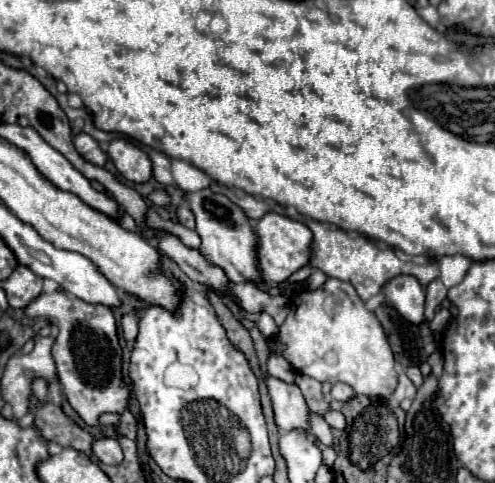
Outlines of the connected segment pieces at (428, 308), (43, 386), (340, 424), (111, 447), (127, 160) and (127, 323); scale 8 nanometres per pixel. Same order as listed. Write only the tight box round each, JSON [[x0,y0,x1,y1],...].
[[425,280,448,322],[32,378,48,403],[324,412,346,430],[94,438,122,464],[108,138,152,184],[122,314,138,342]]

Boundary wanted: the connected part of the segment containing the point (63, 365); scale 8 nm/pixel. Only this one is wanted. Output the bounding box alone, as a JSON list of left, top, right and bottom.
[26,292,134,426]

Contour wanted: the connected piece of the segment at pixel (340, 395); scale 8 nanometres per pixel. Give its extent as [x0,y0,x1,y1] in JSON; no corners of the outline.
[330,384,354,402]

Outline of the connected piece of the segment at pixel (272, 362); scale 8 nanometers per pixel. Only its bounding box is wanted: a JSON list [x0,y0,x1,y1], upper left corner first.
[268,354,296,384]

